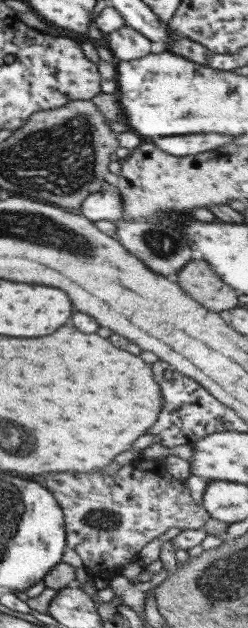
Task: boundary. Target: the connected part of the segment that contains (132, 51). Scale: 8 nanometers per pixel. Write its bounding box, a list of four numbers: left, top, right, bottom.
[109,26,152,61]

